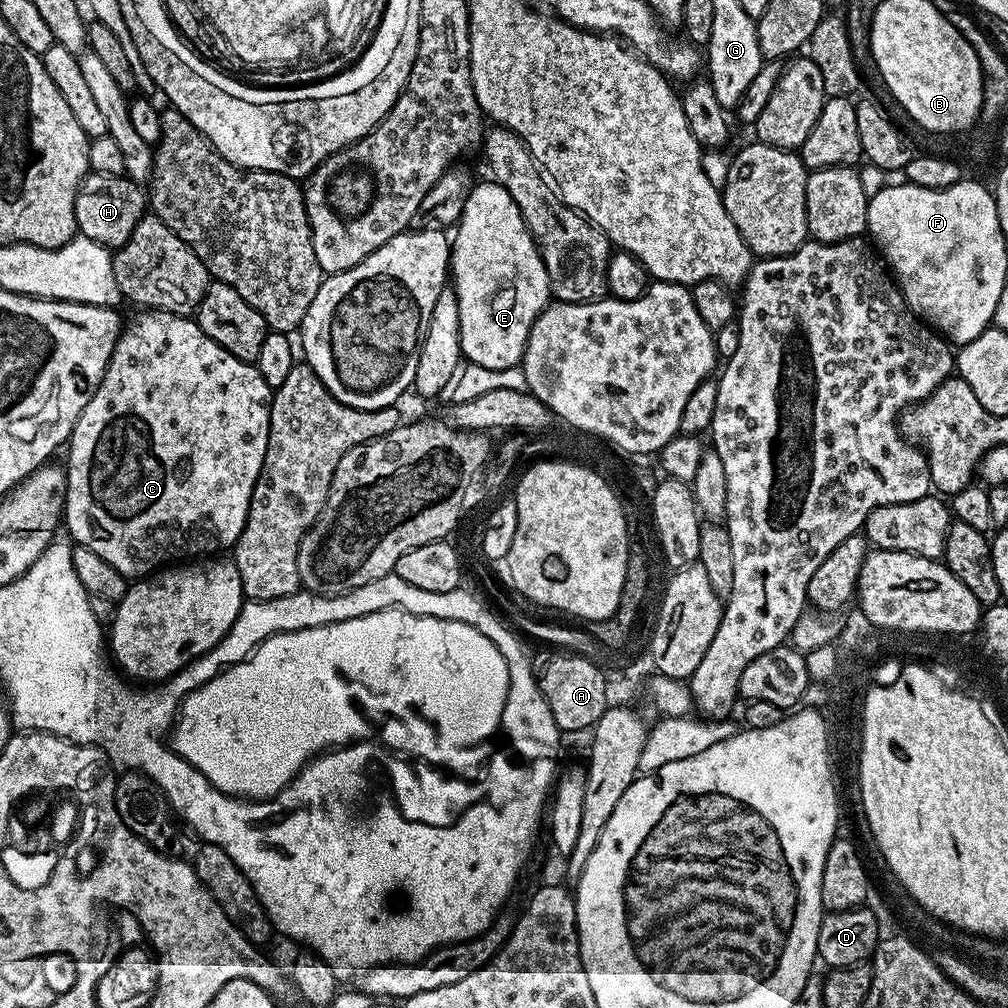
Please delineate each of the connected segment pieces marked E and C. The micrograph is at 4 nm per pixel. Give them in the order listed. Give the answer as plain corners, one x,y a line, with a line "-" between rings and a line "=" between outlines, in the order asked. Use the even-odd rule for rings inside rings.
491,178
473,183
466,198
464,213
455,225
450,240
450,284
458,298
460,350
470,364
486,366
486,370
506,370
517,367
524,359
524,347
532,323
550,303
546,266
540,257
540,247
534,242
514,198
=
159,310
137,312
140,313
129,324
127,321
123,325
102,382
98,390
94,390
90,402
86,402
86,410
82,410
66,445
68,489
64,492
62,517
66,528
68,524
67,535
76,544
94,550
98,558
106,558
106,562
110,562
110,566
114,566
114,570
118,570
125,578
143,578
169,562
184,562
189,558
220,554
223,553
220,552
223,548
231,549
235,545
236,539
246,526
250,498
254,494
254,486
264,465
270,426
270,389
255,363
234,358
234,354
218,346
218,342
214,342
204,333
195,319

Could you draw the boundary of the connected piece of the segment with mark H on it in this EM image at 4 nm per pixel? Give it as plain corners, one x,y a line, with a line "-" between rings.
89,171
76,191
74,218
76,231
81,236
98,242
103,248
115,250
134,234
134,226
146,215
146,192
141,185
129,180
127,176
98,174

